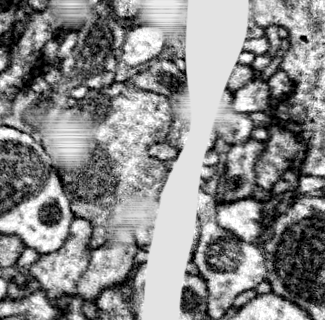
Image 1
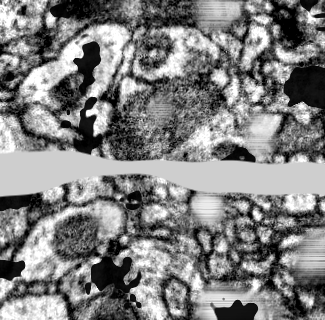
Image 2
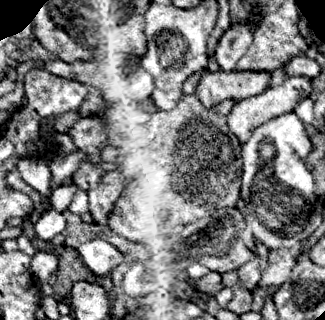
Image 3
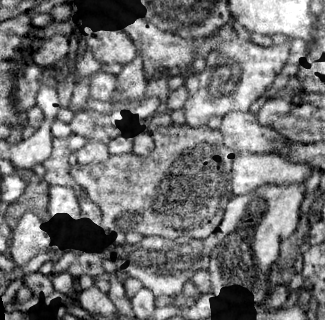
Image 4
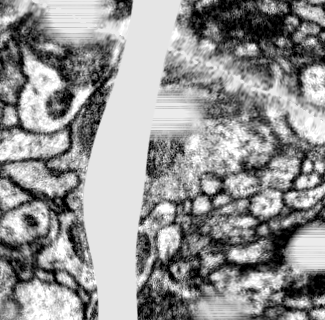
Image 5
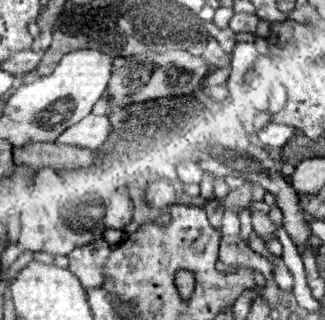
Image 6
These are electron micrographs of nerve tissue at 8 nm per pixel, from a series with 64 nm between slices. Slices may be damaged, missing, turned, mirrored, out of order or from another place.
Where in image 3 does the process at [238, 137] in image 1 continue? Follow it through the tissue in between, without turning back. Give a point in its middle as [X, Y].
[86, 176]

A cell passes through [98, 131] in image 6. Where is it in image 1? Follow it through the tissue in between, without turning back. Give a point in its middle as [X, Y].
[59, 270]

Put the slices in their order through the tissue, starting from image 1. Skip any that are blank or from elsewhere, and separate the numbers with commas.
1, 5, 3, 4, 2, 6

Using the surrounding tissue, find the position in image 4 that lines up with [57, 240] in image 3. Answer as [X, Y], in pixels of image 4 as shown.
[34, 168]

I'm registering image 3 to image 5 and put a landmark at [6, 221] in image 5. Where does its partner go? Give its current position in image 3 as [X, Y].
[252, 29]

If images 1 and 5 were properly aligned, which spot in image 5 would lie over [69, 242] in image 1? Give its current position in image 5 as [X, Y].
[40, 134]

